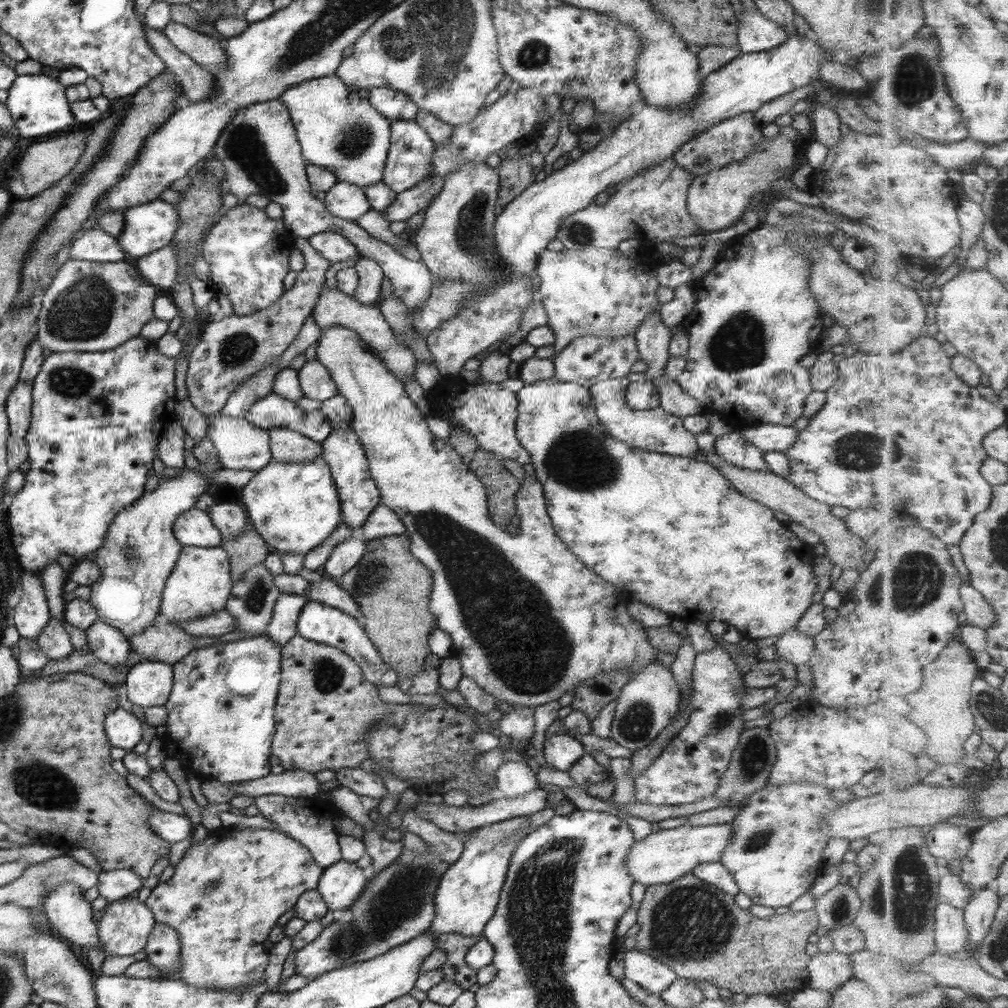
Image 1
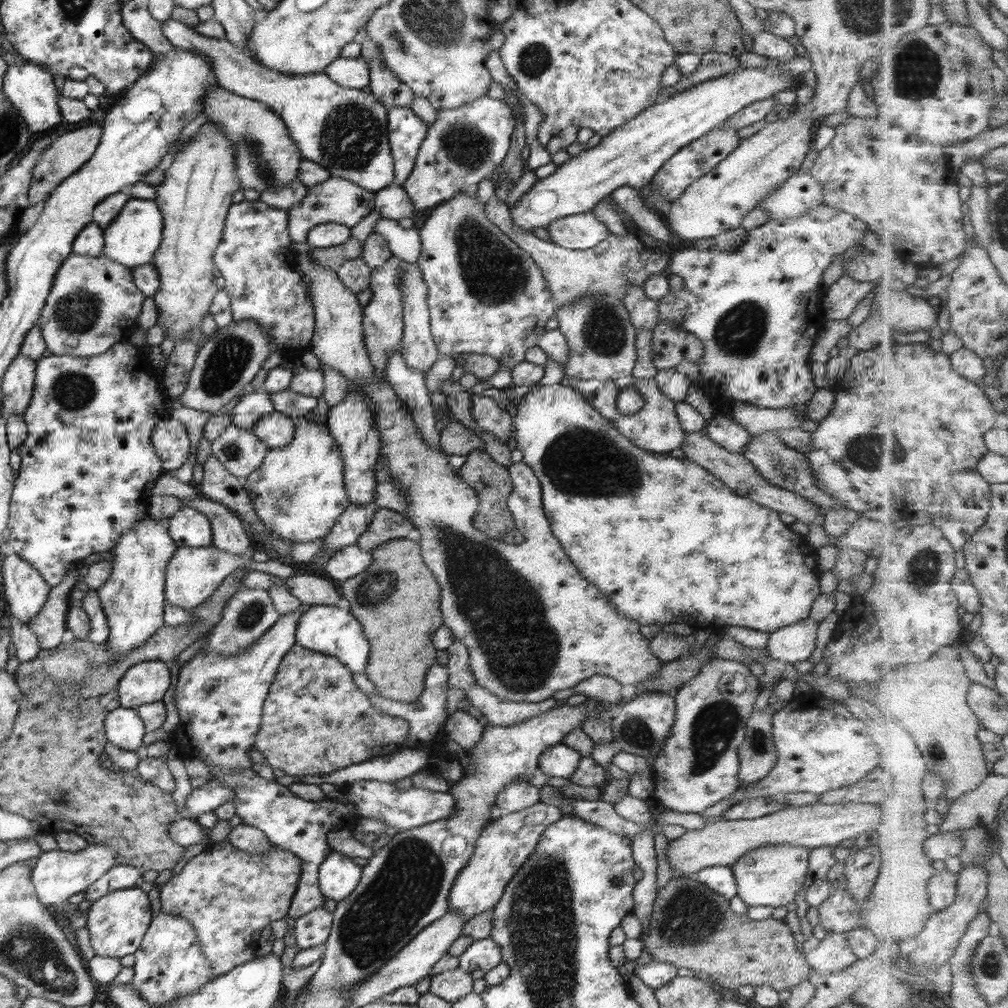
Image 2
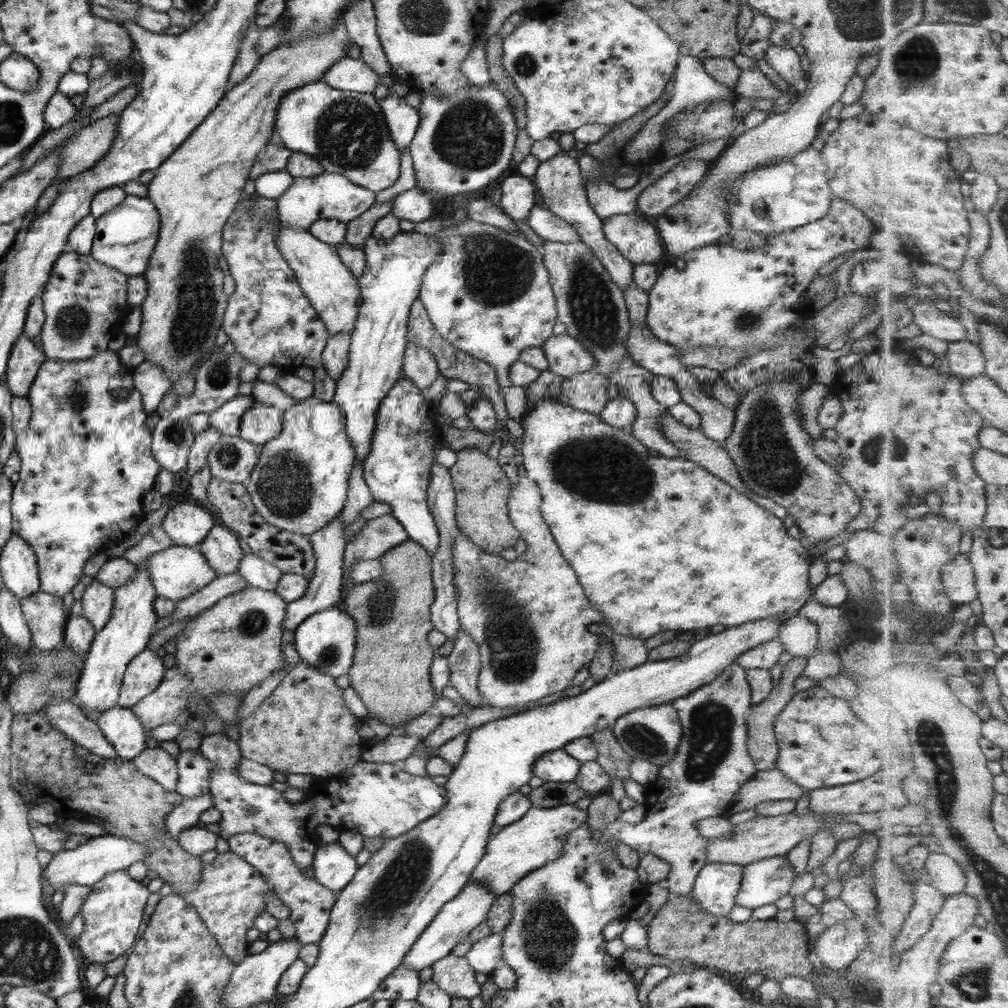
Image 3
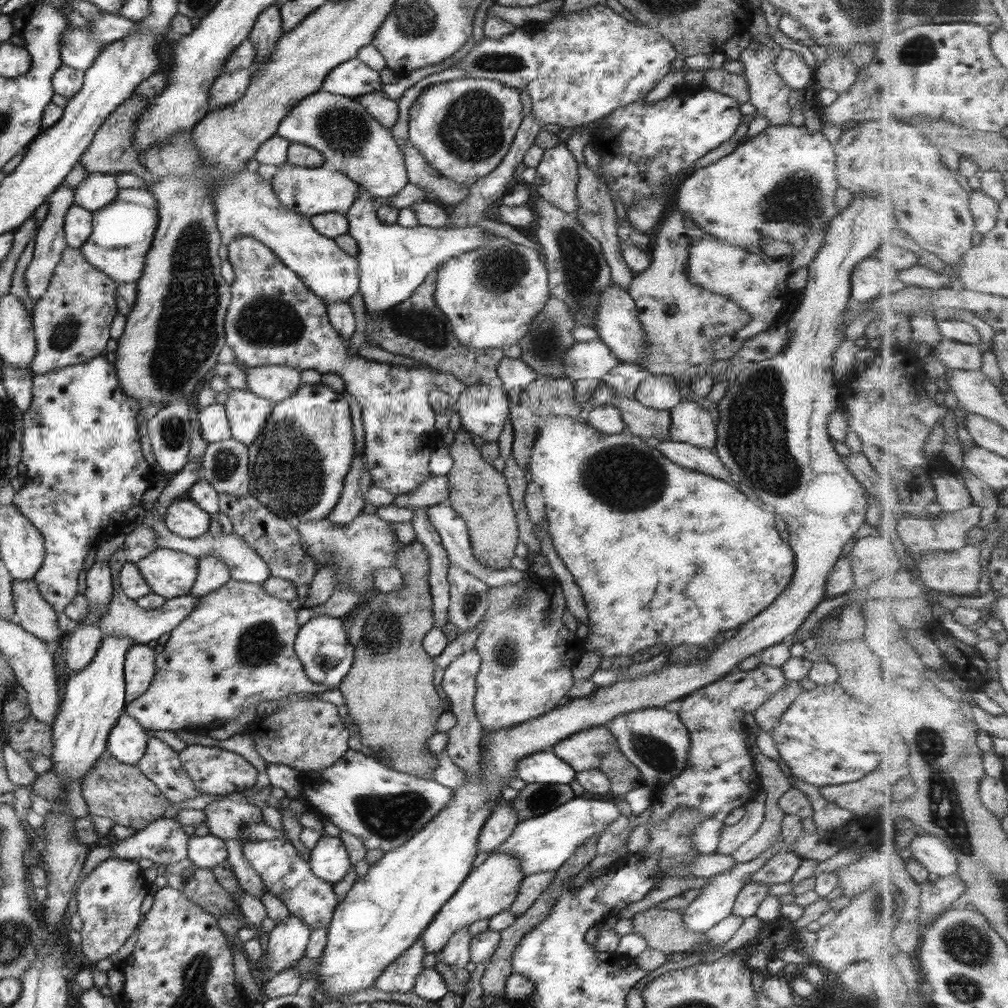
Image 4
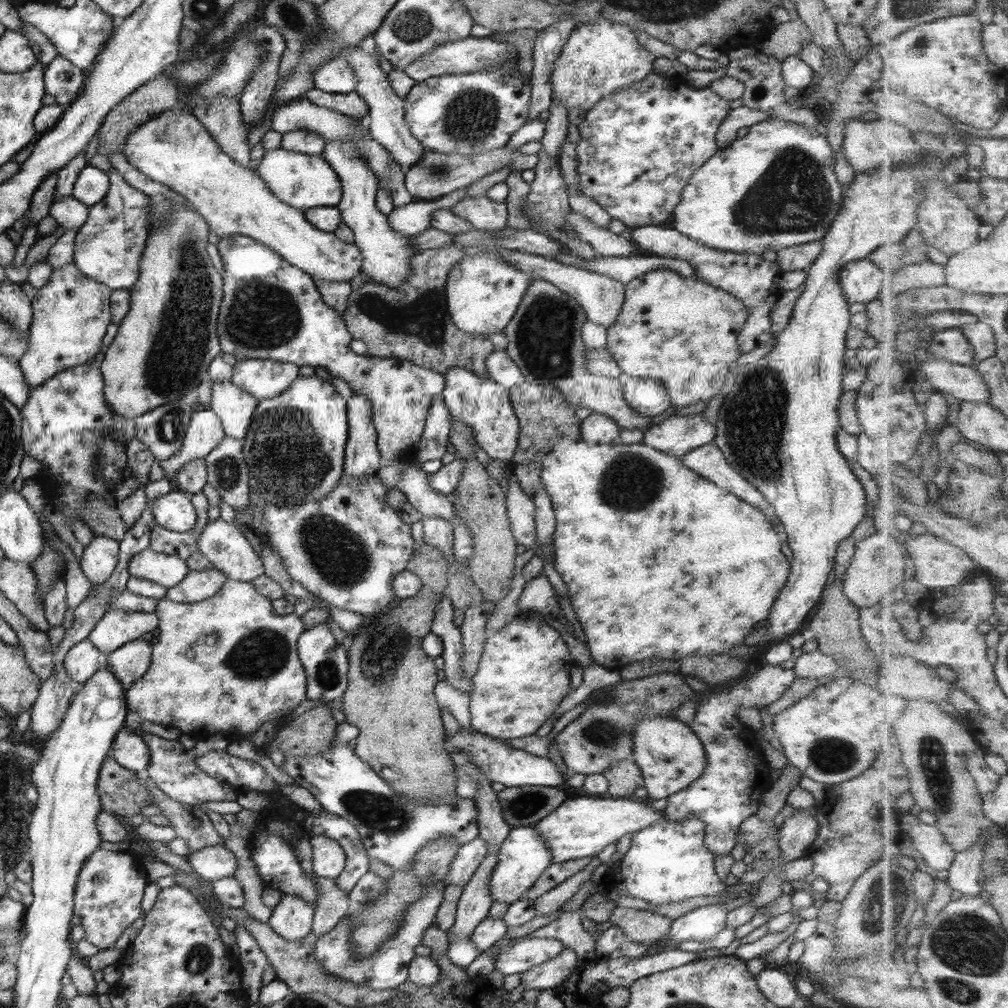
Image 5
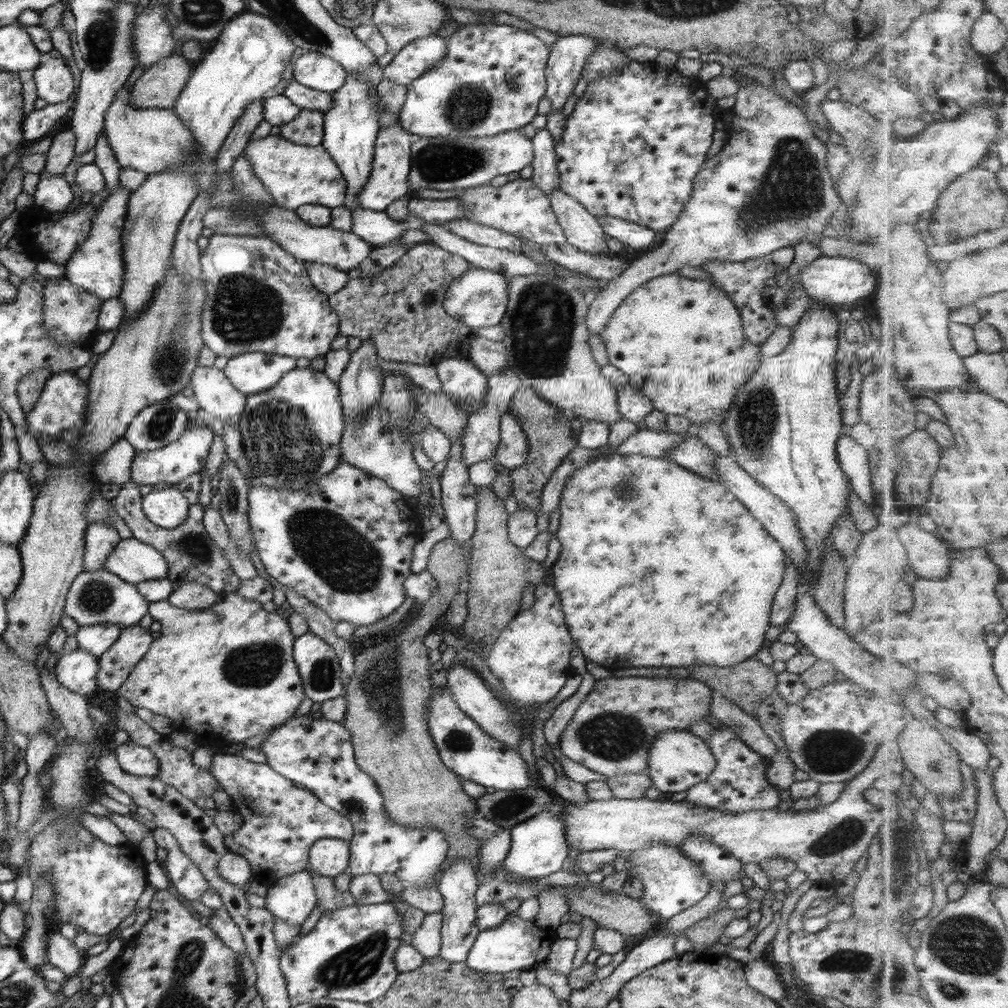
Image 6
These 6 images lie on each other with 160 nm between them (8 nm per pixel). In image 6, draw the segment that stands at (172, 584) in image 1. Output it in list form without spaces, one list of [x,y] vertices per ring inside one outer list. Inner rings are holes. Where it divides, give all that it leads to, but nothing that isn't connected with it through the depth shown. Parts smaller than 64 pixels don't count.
[[[119,539],[105,555],[104,569],[127,584],[166,578],[167,565],[152,547],[137,539]]]

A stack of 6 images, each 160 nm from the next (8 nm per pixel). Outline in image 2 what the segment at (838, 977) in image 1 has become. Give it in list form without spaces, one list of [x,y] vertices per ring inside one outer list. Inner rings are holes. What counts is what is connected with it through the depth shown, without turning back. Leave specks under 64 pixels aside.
[[[827,933],[815,948],[806,954],[805,960],[811,971],[817,972],[817,975],[841,972],[857,960],[845,936],[845,933]]]

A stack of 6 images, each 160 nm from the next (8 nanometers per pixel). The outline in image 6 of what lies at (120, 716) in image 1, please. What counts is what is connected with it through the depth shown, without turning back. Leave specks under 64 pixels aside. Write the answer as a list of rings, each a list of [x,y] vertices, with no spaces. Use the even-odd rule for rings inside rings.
[[[127,741],[113,750],[118,766],[125,773],[139,777],[156,777],[157,760],[145,747]]]

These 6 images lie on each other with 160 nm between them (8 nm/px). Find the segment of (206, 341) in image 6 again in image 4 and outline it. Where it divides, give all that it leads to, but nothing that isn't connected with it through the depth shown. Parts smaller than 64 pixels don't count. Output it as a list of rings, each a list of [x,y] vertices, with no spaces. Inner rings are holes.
[[[241,236],[226,245],[227,260],[233,270],[230,301],[224,318],[224,344],[234,352],[239,366],[254,367],[281,365],[302,370],[316,370],[320,374],[336,374],[343,380],[343,389],[359,403],[364,430],[364,461],[373,485],[383,487],[394,496],[405,494],[419,486],[430,474],[428,460],[431,451],[441,442],[441,435],[433,427],[434,416],[428,403],[429,391],[439,389],[454,399],[466,386],[450,374],[380,363],[351,354],[347,343],[328,322],[326,304],[307,290],[303,282],[288,270],[261,242]]]

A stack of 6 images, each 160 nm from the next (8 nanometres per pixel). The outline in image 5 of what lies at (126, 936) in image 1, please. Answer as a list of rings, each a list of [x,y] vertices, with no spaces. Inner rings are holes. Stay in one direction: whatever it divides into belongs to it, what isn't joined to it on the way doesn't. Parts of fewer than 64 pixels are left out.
[[[97,847],[81,864],[72,894],[72,911],[79,916],[83,938],[100,950],[111,947],[121,932],[141,916],[139,901],[146,885],[145,870],[136,853]]]

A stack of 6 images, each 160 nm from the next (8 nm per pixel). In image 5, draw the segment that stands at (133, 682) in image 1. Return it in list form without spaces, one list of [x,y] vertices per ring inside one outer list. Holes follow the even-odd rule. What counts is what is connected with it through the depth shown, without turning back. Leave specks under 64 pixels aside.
[[[141,637],[106,654],[106,668],[125,690],[148,669],[152,646]]]

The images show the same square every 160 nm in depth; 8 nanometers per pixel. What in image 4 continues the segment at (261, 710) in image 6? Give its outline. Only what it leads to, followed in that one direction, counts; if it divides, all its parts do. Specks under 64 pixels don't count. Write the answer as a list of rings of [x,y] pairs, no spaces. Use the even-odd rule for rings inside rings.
[[[229,579],[225,584],[223,584],[223,586],[220,586],[219,588],[215,589],[213,592],[210,592],[209,594],[206,594],[205,596],[199,597],[197,604],[193,607],[193,610],[190,610],[185,615],[185,618],[182,618],[181,622],[176,627],[173,627],[173,630],[170,630],[168,632],[169,638],[165,642],[163,650],[161,650],[161,652],[155,654],[154,656],[155,670],[153,676],[151,677],[149,686],[145,689],[145,692],[143,692],[143,694],[140,694],[137,698],[134,698],[131,702],[128,702],[126,704],[126,706],[124,707],[124,712],[127,713],[131,718],[134,718],[134,720],[137,721],[143,727],[143,729],[147,731],[185,732],[186,730],[188,730],[188,731],[207,733],[210,730],[218,729],[219,726],[222,726],[221,724],[224,725],[229,720],[233,720],[233,718],[237,718],[237,716],[243,714],[243,712],[245,712],[250,706],[256,706],[256,704],[259,704],[261,701],[283,700],[284,698],[289,698],[294,694],[317,694],[317,693],[322,693],[323,691],[326,691],[328,689],[336,689],[336,688],[327,688],[327,686],[323,686],[323,684],[315,684],[307,678],[307,675],[304,673],[304,670],[302,669],[302,664],[299,662],[299,659],[296,657],[296,654],[294,653],[294,640],[299,629],[300,629],[300,625],[297,624],[297,611],[289,607],[287,601],[283,601],[279,598],[275,598],[273,595],[267,594],[262,589],[262,586],[260,584],[249,584],[246,582],[237,582],[235,580]]]

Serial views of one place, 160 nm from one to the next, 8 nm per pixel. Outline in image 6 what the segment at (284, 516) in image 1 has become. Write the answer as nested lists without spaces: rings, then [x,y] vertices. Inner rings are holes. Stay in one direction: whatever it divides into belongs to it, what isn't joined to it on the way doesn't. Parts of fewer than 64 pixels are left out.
[[[293,367],[269,390],[246,396],[238,418],[242,450],[257,485],[303,489],[340,460],[339,439],[344,426],[338,387],[323,371]]]

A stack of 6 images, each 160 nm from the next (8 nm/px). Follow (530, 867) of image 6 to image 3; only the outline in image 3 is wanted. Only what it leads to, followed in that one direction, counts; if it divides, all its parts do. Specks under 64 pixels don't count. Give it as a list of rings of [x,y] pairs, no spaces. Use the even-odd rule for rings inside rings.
[[[468,881],[455,898],[445,902],[437,911],[435,918],[425,927],[402,958],[401,965],[419,972],[422,968],[427,968],[440,958],[447,956],[461,939],[467,937],[476,926],[484,922],[495,899],[496,894],[492,893],[489,887],[483,886],[483,883]]]

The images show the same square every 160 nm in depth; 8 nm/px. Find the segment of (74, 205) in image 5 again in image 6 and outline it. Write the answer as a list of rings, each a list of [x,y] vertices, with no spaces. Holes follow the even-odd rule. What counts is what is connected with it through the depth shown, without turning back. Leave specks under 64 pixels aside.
[[[41,171],[38,176],[38,182],[32,194],[33,207],[49,212],[65,209],[67,204],[73,200],[73,195],[62,175]]]

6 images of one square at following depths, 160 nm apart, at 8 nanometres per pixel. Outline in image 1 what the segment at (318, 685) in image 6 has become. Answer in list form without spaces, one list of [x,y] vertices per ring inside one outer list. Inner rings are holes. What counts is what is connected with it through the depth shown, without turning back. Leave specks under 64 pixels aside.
[[[307,600],[297,618],[296,634],[305,640],[332,646],[344,652],[361,669],[363,678],[367,682],[376,686],[396,684],[396,674],[381,660],[374,644],[365,634],[360,619],[349,616],[338,608]]]

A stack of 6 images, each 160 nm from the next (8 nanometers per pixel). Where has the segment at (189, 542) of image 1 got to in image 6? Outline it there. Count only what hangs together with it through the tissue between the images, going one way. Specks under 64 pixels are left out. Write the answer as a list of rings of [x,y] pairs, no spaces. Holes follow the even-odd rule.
[[[174,486],[162,490],[150,490],[142,497],[142,511],[149,522],[169,530],[183,522],[190,504]]]

